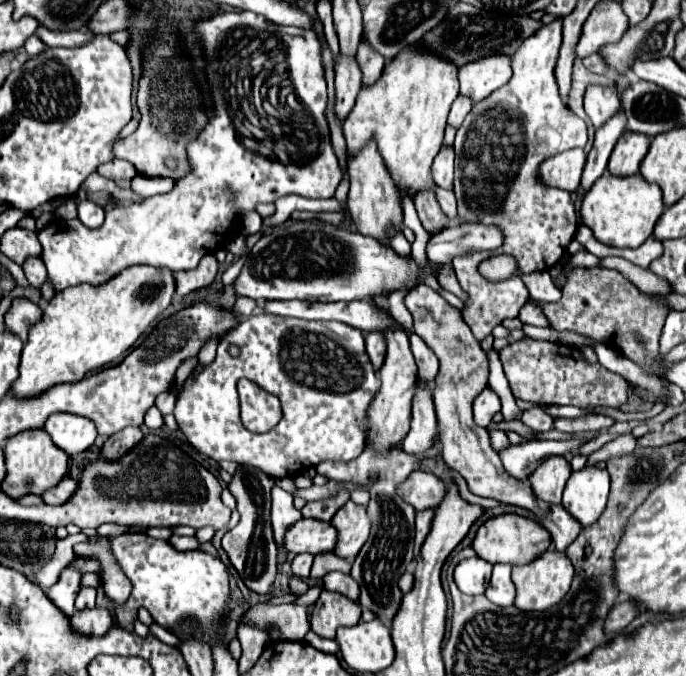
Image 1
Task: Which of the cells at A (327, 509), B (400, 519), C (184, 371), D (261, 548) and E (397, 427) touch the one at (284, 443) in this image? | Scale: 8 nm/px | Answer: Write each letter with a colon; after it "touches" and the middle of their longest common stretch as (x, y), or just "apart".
A: apart
B: touches (341, 460)
C: touches (183, 385)
D: touches (258, 468)
E: touches (369, 405)

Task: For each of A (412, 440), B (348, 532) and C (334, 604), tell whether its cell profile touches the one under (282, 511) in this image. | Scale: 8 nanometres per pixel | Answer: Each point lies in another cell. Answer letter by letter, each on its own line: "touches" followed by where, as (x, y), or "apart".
A: apart
B: apart
C: apart

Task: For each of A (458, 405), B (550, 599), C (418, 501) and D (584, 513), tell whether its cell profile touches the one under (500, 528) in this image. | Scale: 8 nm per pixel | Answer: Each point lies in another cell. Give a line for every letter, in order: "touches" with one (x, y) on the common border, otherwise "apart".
A: touches (547, 532)
B: touches (533, 559)
C: apart
D: apart

